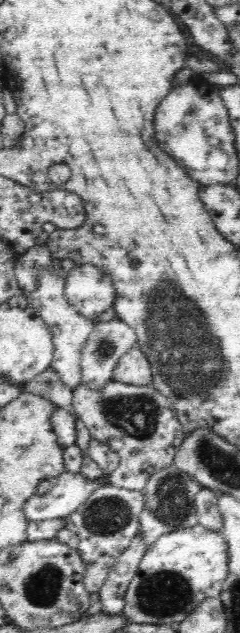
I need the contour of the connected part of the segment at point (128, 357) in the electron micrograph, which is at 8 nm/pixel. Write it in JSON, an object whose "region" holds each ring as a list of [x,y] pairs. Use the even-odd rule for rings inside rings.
{"region":[[[138,344],[118,359],[113,370],[113,379],[138,386],[152,383],[150,361]]]}

